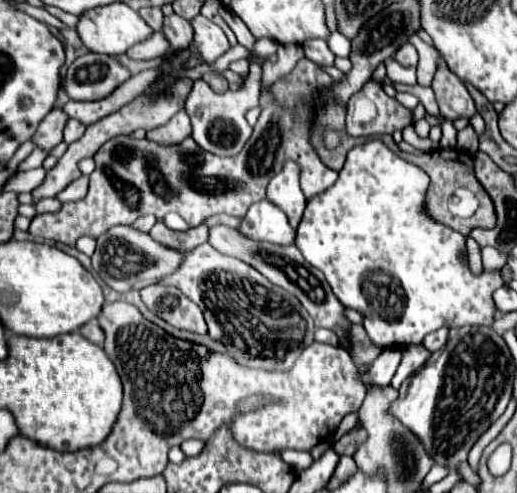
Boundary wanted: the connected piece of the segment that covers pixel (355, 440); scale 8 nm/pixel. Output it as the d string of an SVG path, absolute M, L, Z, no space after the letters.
M357 421L357 425L351 429L351 433L347 433L345 437L341 437L339 441L333 443L333 449L339 453L339 455L353 455L355 449L365 441L367 433L365 429L361 427L361 421Z

